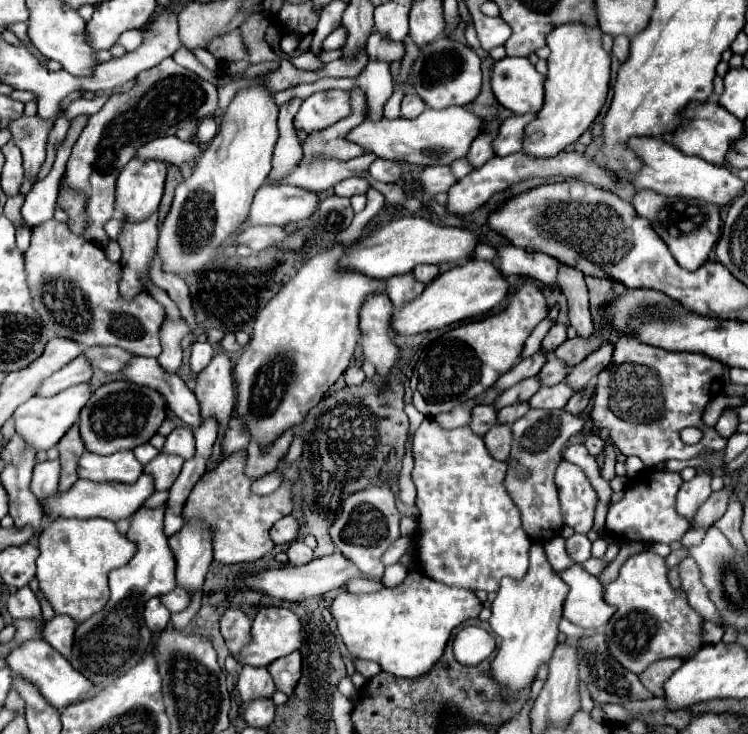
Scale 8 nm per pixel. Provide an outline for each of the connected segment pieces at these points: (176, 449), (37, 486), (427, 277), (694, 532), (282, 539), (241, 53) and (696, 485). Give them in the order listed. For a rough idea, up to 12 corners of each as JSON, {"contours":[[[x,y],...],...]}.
{"contours":[[[174,428],[162,452],[192,458],[194,436],[190,428]],[[38,462],[30,490],[38,500],[58,490],[60,462]],[[426,264],[416,266],[414,272],[416,280],[428,284],[438,276],[440,266]],[[706,528],[689,529],[682,537],[684,546],[700,544]],[[284,516],[270,530],[276,544],[290,544],[298,534],[298,522]],[[240,30],[214,38],[208,50],[220,60],[248,54]],[[710,472],[682,484],[676,510],[688,520],[712,494]]]}

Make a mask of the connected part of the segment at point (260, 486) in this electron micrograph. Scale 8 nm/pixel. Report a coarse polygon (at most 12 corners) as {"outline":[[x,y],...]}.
{"outline":[[282,472],[266,474],[252,484],[254,494],[272,494],[282,484]]}

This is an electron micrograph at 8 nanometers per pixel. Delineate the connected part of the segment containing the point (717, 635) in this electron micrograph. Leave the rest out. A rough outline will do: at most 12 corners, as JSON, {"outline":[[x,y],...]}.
{"outline":[[702,620],[702,638],[706,644],[722,640],[724,628]]}

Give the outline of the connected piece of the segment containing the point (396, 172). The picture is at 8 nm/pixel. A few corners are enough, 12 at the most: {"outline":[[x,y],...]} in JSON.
{"outline":[[376,158],[370,174],[380,182],[398,182],[402,168],[394,160]]}

